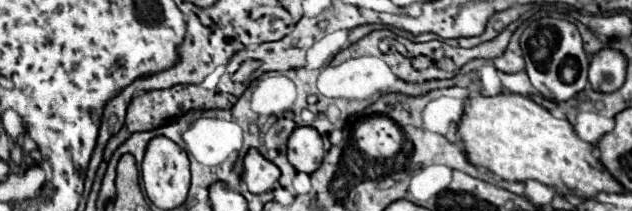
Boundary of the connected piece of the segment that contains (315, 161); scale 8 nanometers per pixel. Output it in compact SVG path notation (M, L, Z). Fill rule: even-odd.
M297 126L287 144L287 158L295 166L295 170L311 174L319 168L325 156L321 134L311 126Z

